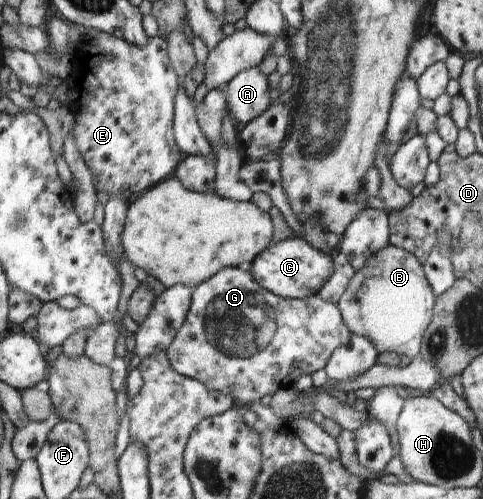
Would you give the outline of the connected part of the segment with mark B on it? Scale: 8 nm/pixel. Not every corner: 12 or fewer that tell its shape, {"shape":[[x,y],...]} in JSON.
{"shape":[[389,245],[336,305],[378,353],[412,359],[436,296],[416,256]]}

